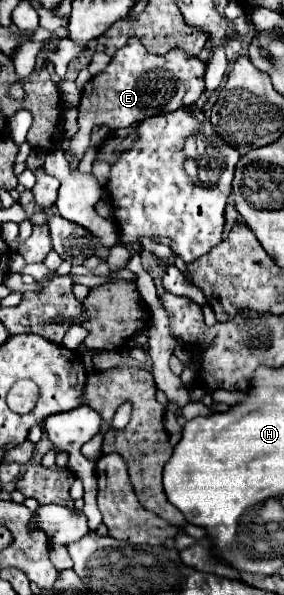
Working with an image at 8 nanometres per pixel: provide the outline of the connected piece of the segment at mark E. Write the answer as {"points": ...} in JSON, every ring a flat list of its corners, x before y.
{"points":[[135,39,129,41,123,49,117,51,107,69,95,75,83,89,77,117,79,129,69,139,69,149,65,151,69,169,75,171,85,151,89,149,89,137,93,127,97,125,109,125,111,129,131,127,157,113,171,113,183,107,191,107,205,91,203,73,205,63,199,61,197,57,185,55,183,49,173,49,165,57,159,57,147,53,139,41]]}

